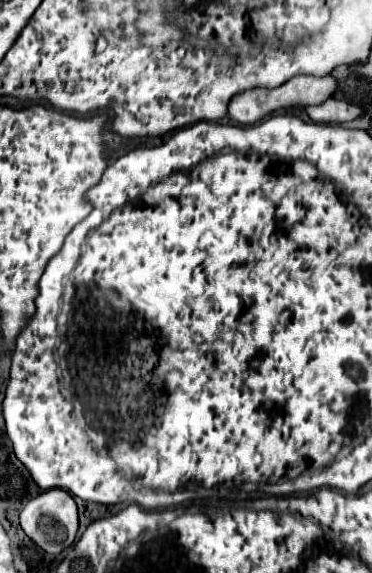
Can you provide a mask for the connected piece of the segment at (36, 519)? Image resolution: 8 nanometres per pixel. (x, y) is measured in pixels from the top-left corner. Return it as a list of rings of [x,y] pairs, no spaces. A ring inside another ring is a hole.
[[[48,490],[36,498],[32,498],[24,510],[20,512],[20,526],[26,532],[26,536],[40,546],[48,554],[60,554],[62,550],[70,548],[76,540],[78,532],[78,510],[74,498],[64,490]]]

